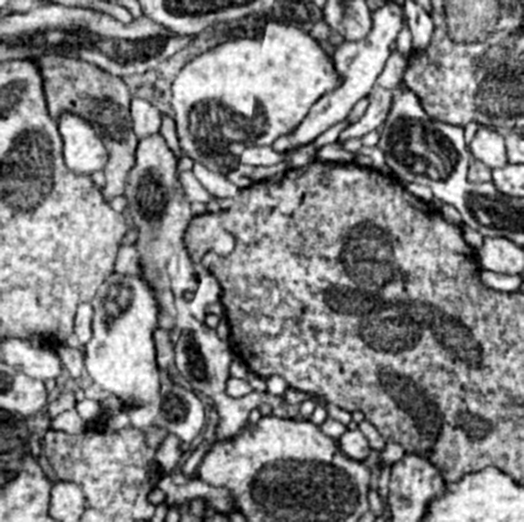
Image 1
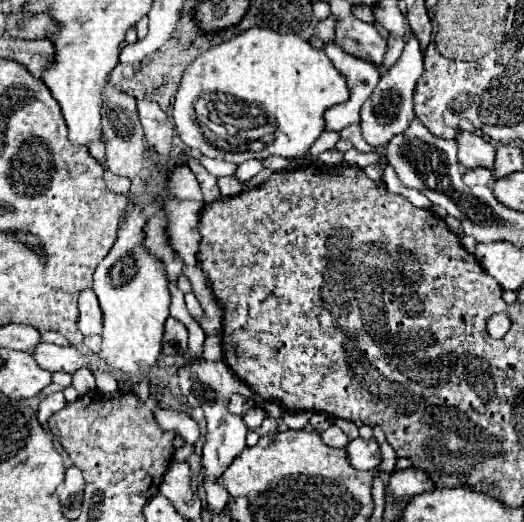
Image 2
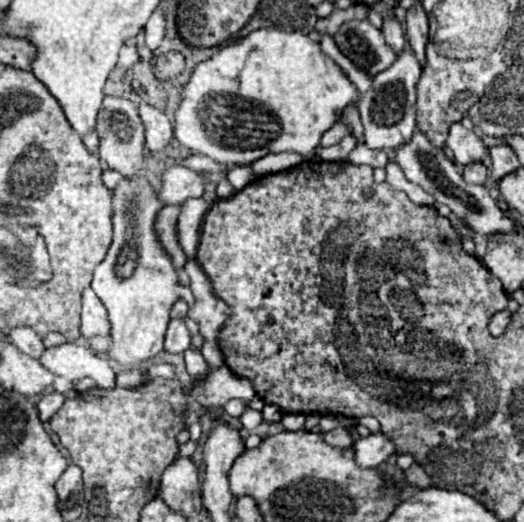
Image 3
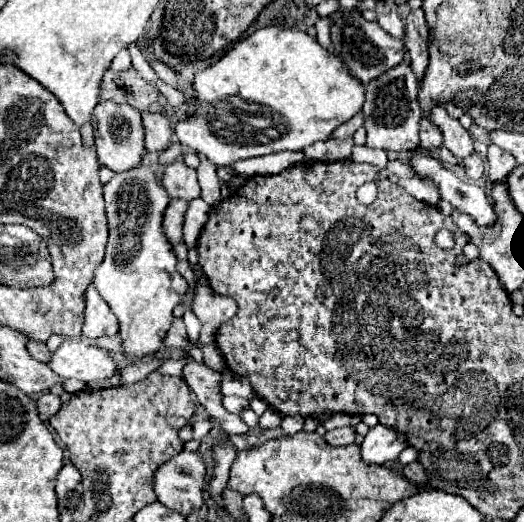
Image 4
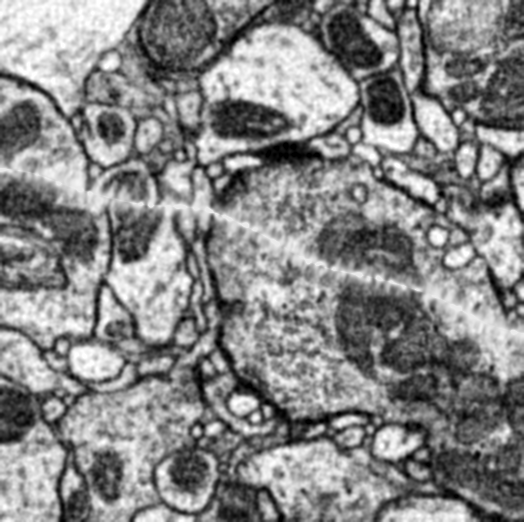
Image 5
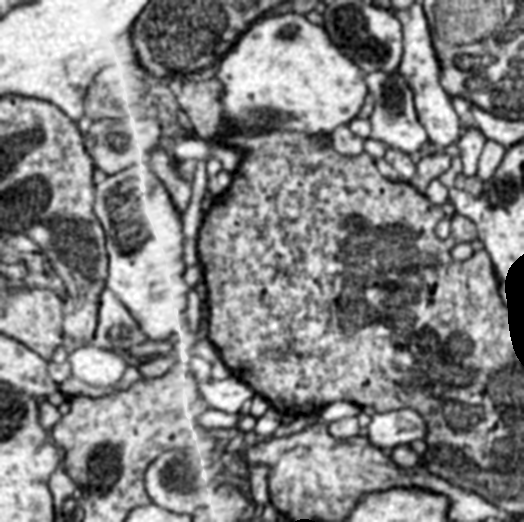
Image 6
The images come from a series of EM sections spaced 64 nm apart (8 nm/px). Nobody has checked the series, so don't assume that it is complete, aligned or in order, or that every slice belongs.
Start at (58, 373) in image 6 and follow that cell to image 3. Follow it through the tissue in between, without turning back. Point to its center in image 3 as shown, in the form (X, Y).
(22, 337)

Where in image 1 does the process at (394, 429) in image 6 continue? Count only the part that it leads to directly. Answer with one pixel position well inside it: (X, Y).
(352, 443)

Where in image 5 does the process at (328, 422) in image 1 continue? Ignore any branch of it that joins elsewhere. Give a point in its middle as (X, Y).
(351, 438)

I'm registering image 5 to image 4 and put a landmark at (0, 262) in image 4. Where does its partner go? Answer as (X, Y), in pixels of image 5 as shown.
(7, 264)

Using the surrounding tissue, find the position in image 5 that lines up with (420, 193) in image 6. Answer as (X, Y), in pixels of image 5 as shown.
(415, 198)

